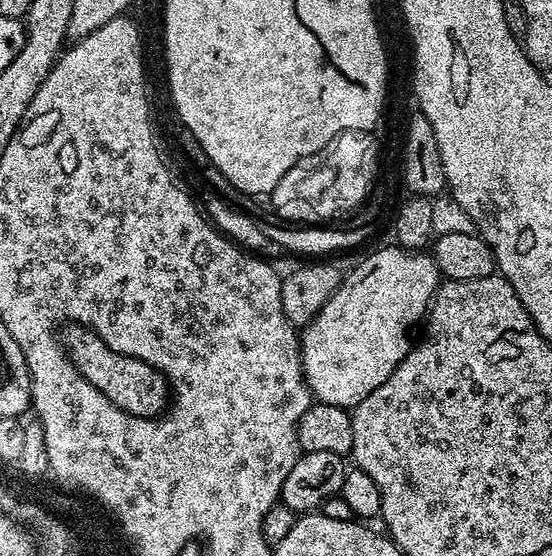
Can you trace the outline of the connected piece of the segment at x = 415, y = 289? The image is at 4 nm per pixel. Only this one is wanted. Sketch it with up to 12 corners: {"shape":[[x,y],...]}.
{"shape":[[377,248],[299,332],[322,404],[352,410],[409,352],[432,255]]}

